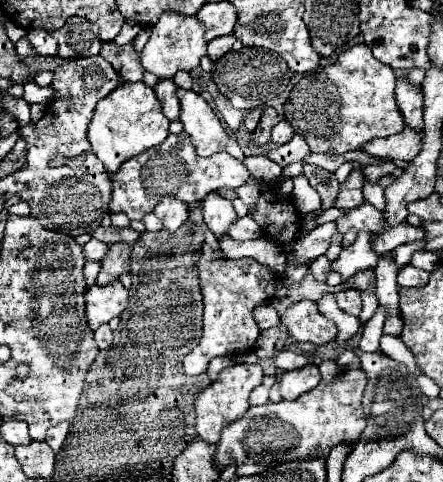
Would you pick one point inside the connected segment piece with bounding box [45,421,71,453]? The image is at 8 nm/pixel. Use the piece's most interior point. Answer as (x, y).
(56, 436)

